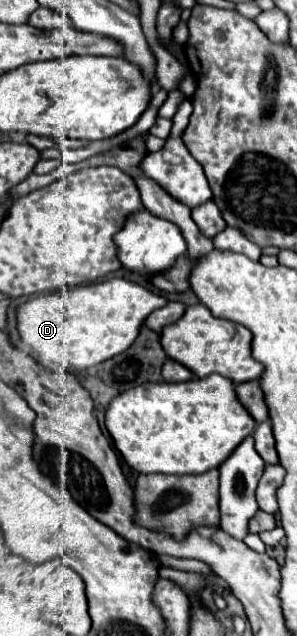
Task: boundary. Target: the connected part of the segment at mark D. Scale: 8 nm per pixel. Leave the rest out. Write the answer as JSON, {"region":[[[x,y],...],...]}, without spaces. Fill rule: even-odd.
{"region":[[[110,278],[98,284],[30,298],[18,308],[18,330],[22,342],[32,348],[32,354],[40,364],[86,370],[128,350],[150,312],[166,304],[166,296],[154,294],[136,282]]]}

